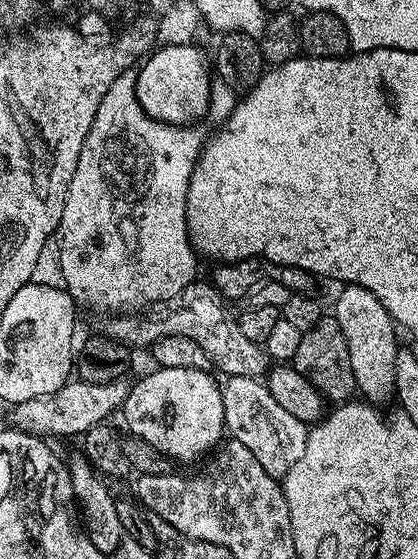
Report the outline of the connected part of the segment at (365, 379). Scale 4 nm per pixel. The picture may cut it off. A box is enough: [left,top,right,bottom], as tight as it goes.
[335,285,399,404]

